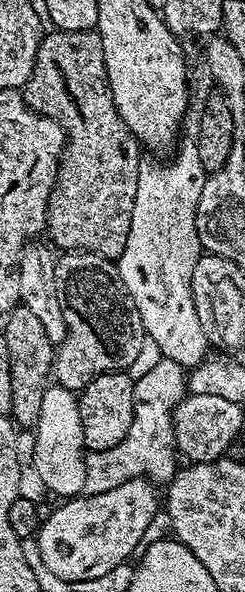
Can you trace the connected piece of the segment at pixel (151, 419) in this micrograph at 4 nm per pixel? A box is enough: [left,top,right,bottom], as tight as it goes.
[84,356,186,495]

